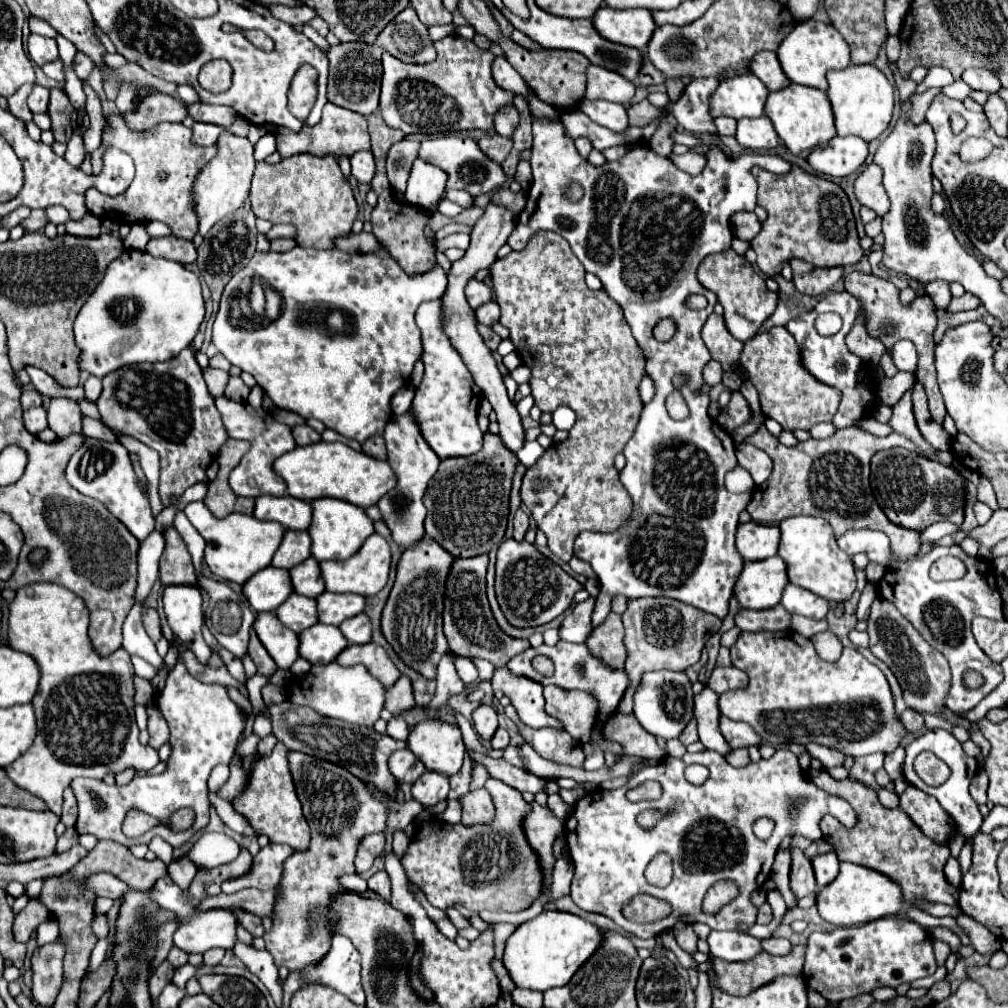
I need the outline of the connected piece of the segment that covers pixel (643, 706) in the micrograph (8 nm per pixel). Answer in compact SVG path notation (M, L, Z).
M650 671L644 673L636 693L634 693L634 715L638 723L652 735L674 739L690 723L694 709L692 683L684 671Z

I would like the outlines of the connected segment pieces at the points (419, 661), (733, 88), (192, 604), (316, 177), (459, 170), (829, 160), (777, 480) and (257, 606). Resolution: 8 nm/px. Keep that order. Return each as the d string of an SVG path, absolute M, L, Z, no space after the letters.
M422 541L420 545L406 549L398 561L394 587L382 609L382 635L404 663L426 679L436 679L438 661L448 651L448 643L442 633L442 607L444 581L452 561L450 553L440 549L434 541Z
M752 73L724 79L710 97L712 117L760 117L764 115L764 103L768 97L766 85Z
M170 585L164 589L164 613L176 639L196 655L202 665L208 665L210 647L202 639L202 595L198 587Z
M308 153L292 155L276 165L258 161L252 177L250 201L256 217L272 223L292 223L298 229L296 243L314 249L332 249L332 239L350 233L358 215L352 189L344 181L336 159Z
M458 135L432 137L432 139L422 141L418 157L424 161L430 161L432 165L438 165L442 171L448 173L446 189L444 189L444 195L440 197L440 201L446 197L446 191L450 191L450 189L464 189L476 197L480 193L494 193L496 189L500 189L504 185L504 173L502 173L500 165L496 165L494 161L484 157L478 143L472 139L462 139Z
M834 137L826 147L814 149L808 163L814 171L830 177L846 177L854 173L868 155L868 143L860 137Z
M760 427L744 441L766 451L774 461L772 475L766 483L758 485L752 491L752 499L746 507L752 521L778 523L790 515L820 515L832 525L836 537L844 535L850 529L874 529L886 533L890 537L892 551L902 557L910 557L920 551L922 531L894 525L878 507L870 489L870 457L876 451L902 445L910 451L920 453L902 435L874 437L860 429L840 429L830 439L808 439L796 447L786 447L774 435L770 435L766 427Z
M270 565L252 575L242 585L242 593L256 613L274 611L292 593L292 583L286 569L276 569Z

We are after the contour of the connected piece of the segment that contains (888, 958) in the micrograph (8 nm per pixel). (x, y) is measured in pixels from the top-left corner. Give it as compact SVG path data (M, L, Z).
M876 919L856 927L838 927L826 933L812 933L808 939L804 981L828 1001L842 1001L876 987L898 987L936 971L932 943L924 927L898 919Z

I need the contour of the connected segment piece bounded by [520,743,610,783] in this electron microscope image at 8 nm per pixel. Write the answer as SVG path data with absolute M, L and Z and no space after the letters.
M526 743L520 747L520 755L524 759L524 765L530 773L538 775L538 777L570 777L576 783L584 783L584 781L594 781L594 783L602 783L602 781L610 781L610 773L606 767L598 769L598 771L584 771L584 769L576 769L570 765L558 765L554 761L548 761L544 757L540 757L532 747L528 747Z

